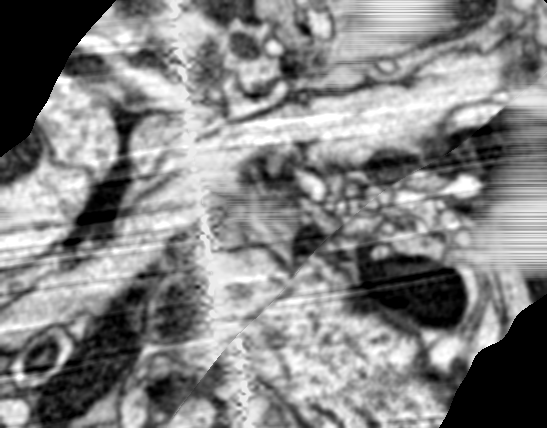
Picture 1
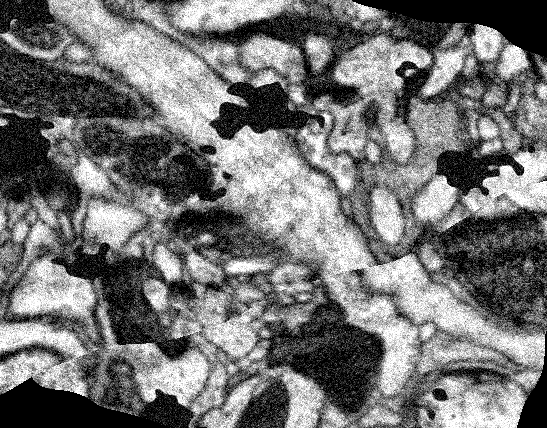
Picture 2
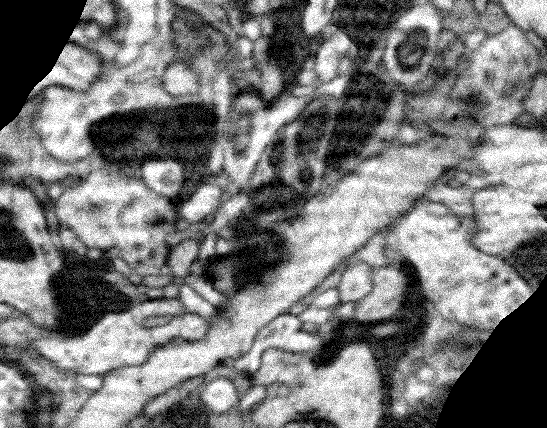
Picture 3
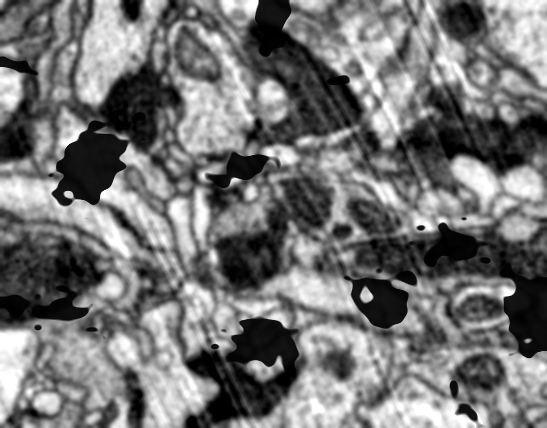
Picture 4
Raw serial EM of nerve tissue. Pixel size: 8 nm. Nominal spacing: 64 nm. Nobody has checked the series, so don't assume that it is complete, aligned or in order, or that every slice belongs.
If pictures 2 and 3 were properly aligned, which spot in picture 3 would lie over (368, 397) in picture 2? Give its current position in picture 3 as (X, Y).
(4, 332)

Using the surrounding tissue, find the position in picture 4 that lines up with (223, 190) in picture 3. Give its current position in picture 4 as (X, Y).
(294, 161)

